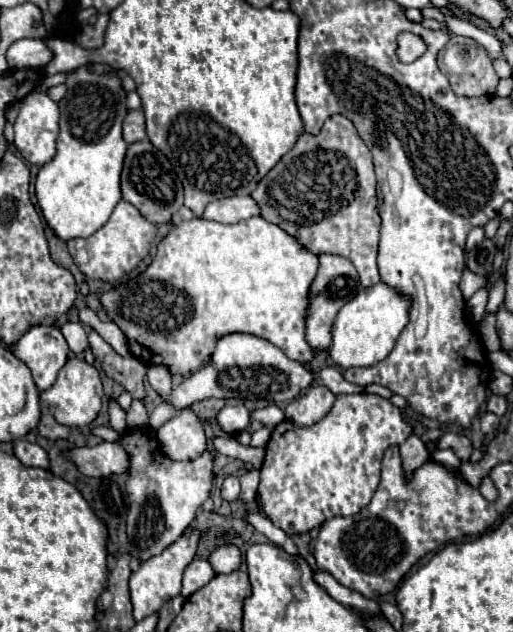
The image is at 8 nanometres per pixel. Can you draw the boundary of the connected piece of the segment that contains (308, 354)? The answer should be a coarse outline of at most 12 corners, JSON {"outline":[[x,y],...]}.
{"outline":[[183,221],[103,307],[145,365],[221,335],[309,363],[319,259],[279,225]]}

